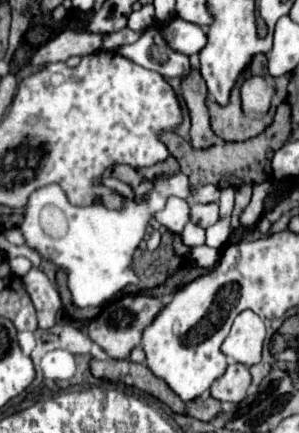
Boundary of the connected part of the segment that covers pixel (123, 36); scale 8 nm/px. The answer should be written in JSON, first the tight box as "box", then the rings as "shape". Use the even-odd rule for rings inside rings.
{"box":[102,27,142,51],"shape":[[[124,27],[124,29],[120,29],[120,31],[112,33],[112,35],[106,35],[106,41],[102,43],[102,49],[114,51],[116,47],[122,47],[122,45],[126,45],[126,43],[138,41],[140,35],[142,35],[142,31],[132,31],[132,29],[128,29],[128,27]]]}

